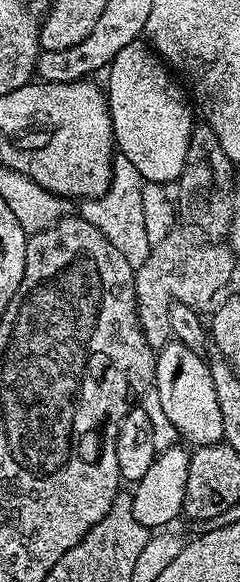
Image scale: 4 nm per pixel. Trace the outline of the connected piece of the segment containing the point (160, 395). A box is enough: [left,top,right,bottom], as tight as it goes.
[154,340,224,447]

